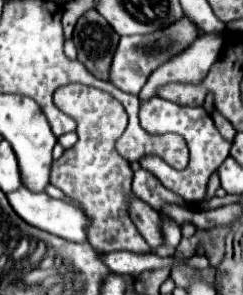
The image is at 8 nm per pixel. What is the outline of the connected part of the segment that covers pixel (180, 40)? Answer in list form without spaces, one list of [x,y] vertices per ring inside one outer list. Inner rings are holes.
[[[183,16],[179,22],[171,24],[169,28],[165,28],[161,32],[155,32],[151,36],[123,36],[117,50],[115,50],[115,56],[113,56],[113,64],[111,64],[111,70],[109,70],[109,80],[117,88],[121,88],[123,92],[139,94],[139,90],[147,82],[149,74],[153,72],[153,64],[161,64],[161,62],[173,58],[183,48],[187,48],[195,38],[197,38],[197,28],[187,16]]]

